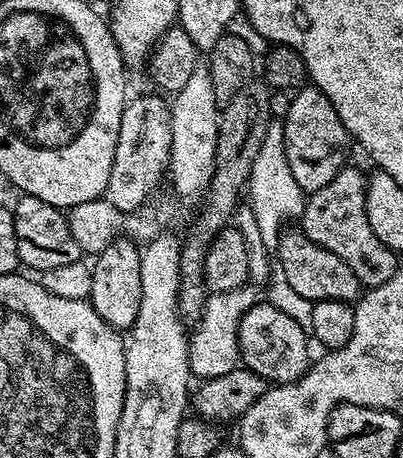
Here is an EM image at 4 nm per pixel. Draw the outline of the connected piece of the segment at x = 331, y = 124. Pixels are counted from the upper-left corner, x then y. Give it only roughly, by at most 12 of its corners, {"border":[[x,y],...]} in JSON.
{"border":[[297,90],[282,125],[303,194],[347,168],[352,138],[328,95]]}

